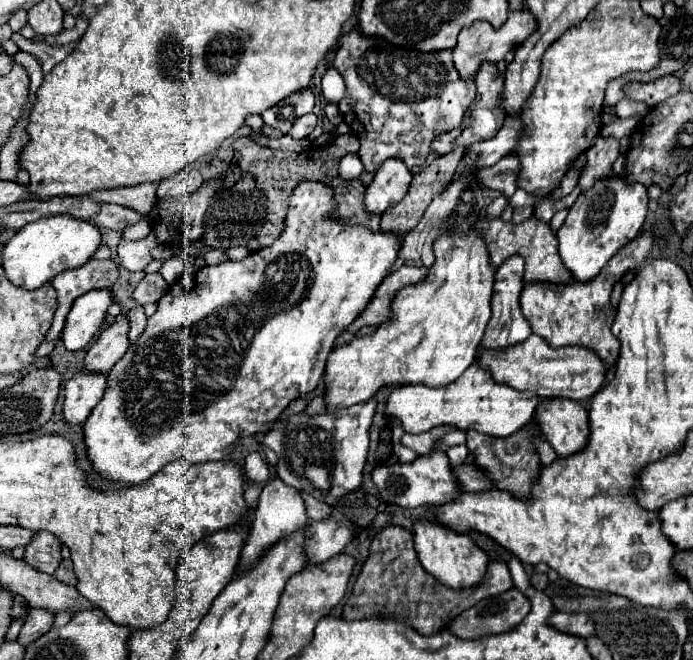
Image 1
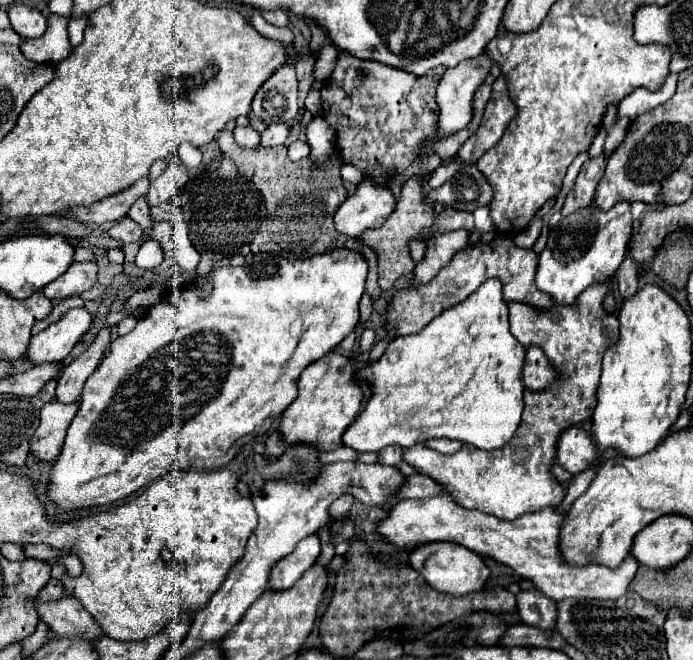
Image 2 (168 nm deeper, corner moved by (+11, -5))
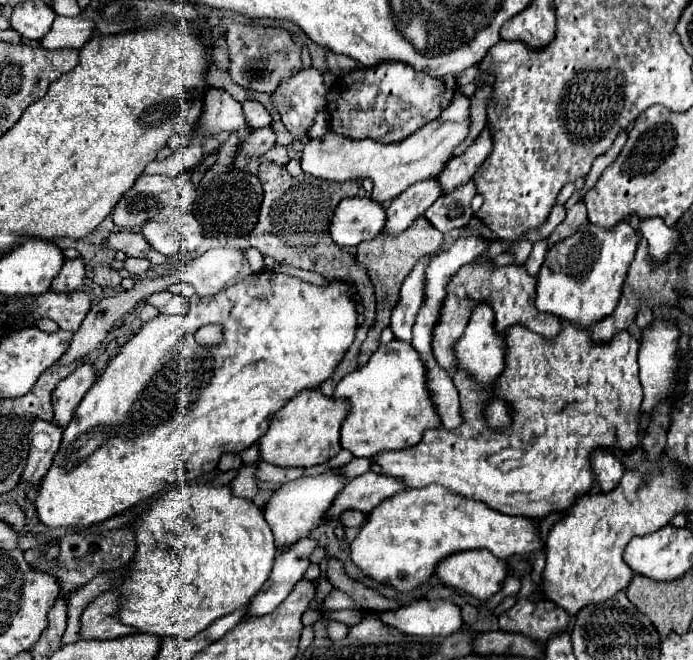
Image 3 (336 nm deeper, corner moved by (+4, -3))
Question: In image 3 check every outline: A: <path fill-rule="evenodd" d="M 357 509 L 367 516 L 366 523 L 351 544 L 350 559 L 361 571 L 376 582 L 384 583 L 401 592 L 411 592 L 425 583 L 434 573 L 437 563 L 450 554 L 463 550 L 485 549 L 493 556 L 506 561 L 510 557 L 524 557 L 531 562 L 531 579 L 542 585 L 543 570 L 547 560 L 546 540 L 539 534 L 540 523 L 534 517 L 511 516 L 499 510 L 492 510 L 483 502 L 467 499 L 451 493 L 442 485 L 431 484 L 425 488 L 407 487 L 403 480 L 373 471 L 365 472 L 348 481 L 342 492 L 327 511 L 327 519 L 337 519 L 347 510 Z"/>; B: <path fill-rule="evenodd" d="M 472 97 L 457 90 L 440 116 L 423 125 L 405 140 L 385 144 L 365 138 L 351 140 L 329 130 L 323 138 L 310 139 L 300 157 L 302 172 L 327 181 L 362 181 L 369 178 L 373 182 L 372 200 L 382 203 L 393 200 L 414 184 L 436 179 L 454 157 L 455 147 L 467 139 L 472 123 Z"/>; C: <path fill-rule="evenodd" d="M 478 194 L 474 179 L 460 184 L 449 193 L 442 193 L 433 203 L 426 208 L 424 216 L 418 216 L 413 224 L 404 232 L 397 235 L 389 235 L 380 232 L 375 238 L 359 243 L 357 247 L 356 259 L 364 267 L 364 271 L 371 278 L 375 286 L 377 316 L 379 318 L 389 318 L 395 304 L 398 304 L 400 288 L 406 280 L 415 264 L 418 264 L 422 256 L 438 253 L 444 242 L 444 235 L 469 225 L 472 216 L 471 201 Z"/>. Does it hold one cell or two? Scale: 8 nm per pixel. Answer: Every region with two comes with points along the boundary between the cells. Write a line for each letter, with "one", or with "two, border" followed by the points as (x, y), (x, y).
A: two, border (408, 488), (390, 495), (366, 515)
B: one
C: two, border (425, 215), (424, 217), (444, 234)

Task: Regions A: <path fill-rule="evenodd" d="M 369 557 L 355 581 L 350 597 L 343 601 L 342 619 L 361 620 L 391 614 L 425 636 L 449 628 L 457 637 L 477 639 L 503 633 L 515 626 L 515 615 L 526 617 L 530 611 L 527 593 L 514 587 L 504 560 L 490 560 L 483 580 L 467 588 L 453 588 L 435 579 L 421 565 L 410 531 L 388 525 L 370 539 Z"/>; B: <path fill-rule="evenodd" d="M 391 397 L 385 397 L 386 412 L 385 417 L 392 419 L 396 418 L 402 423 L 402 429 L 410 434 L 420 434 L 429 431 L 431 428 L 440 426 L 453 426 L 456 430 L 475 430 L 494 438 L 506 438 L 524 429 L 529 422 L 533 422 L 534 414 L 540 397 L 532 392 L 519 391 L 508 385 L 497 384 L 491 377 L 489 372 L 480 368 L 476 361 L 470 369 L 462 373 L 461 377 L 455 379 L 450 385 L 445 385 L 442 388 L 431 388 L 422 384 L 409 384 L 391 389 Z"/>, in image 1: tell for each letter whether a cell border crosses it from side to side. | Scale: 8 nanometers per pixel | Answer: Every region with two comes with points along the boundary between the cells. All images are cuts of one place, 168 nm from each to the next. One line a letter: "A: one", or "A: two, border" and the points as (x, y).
A: two, border (513, 587), (496, 595), (478, 600), (463, 610), (448, 627)
B: one

